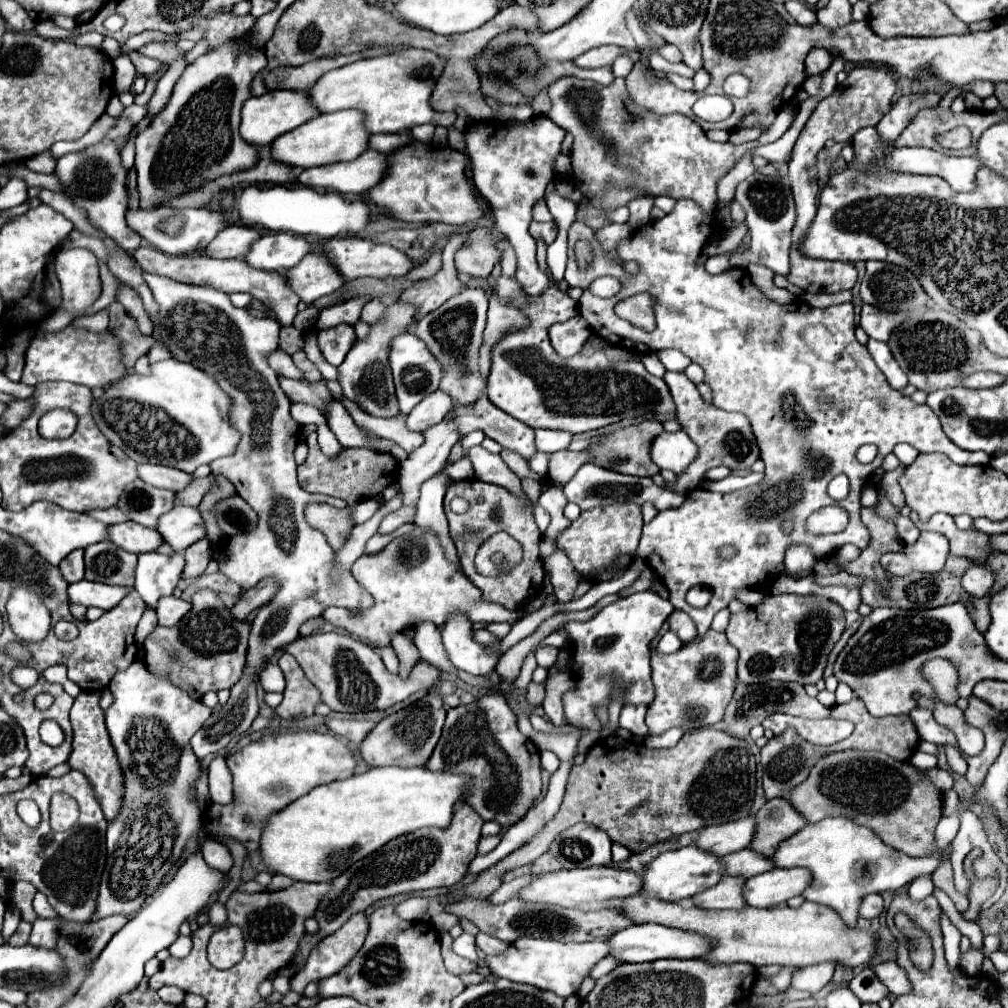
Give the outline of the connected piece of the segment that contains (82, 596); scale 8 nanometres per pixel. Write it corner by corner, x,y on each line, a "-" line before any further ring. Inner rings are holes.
82,579
68,585
68,599
70,603
78,603
84,607
100,607
108,611
114,605
118,605
128,591
130,591
128,587
112,587
112,585
92,583

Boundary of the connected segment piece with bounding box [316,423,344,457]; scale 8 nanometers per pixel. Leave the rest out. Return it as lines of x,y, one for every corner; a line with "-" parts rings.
322,423
322,425
318,425
318,445
320,445
320,449
322,449
322,453
326,455
326,457
338,457
342,451
344,451
344,447
340,445
340,441
334,437
334,433
328,429
328,425
326,423

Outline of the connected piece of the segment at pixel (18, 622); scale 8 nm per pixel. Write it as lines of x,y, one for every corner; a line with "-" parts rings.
20,585
10,593
6,613
14,635
24,643
40,643
50,631
48,607
26,585

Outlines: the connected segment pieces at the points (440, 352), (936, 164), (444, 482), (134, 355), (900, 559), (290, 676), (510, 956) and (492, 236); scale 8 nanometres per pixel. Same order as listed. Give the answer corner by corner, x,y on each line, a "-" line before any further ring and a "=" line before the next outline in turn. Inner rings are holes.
466,287
456,297
448,299
440,309
424,315
414,325
414,335
420,337
424,343
428,343
430,353
436,357
442,379
440,389
448,393
454,401
454,391
486,391
486,379
480,373
478,359
480,359
480,345
482,345
482,333
486,327
486,293
480,287
=
904,147
894,149
890,157
882,163
896,171
920,173
920,175
938,175
958,193
972,193
975,190
977,160
965,157
948,157
932,149
=
440,471
432,479
422,483
414,523
434,531
438,535
438,539
442,541
446,557
458,565
456,547
448,535
448,521
446,521
446,513
444,513
444,495
448,489
448,481
450,481
450,475
446,471
=
120,303
108,305
106,311
110,315
110,331
122,343
122,361
128,369
132,369
136,359
148,353
148,349
154,343
154,337
144,337
138,331
136,321
128,317
128,313
124,311
124,307
120,307
-
120,313
122,313
122,319
120,319
=
922,532
914,544
906,545
898,553
886,553
880,563
892,577
904,577
914,571
938,573
948,554
949,542
943,535
=
282,653
278,665
286,677
286,689
284,689
284,701
276,707
276,713
282,719
310,717
314,713
314,707
320,703
318,689
306,679
304,671
300,669
300,665
292,655
=
524,937
524,949
516,949
514,945
510,945
500,955
488,955
486,963
488,963
490,971
498,977
504,977
504,979
510,979
516,983
528,983
538,989
552,991
558,997
566,999
570,995
578,993
582,979
606,955
608,955
608,945
604,941
560,943
560,941
552,941
552,939
=
476,227
470,237
472,245
456,253
456,271
474,277
486,277
490,275
494,263
500,259
496,241
504,239
504,235
494,229
488,231
484,227

